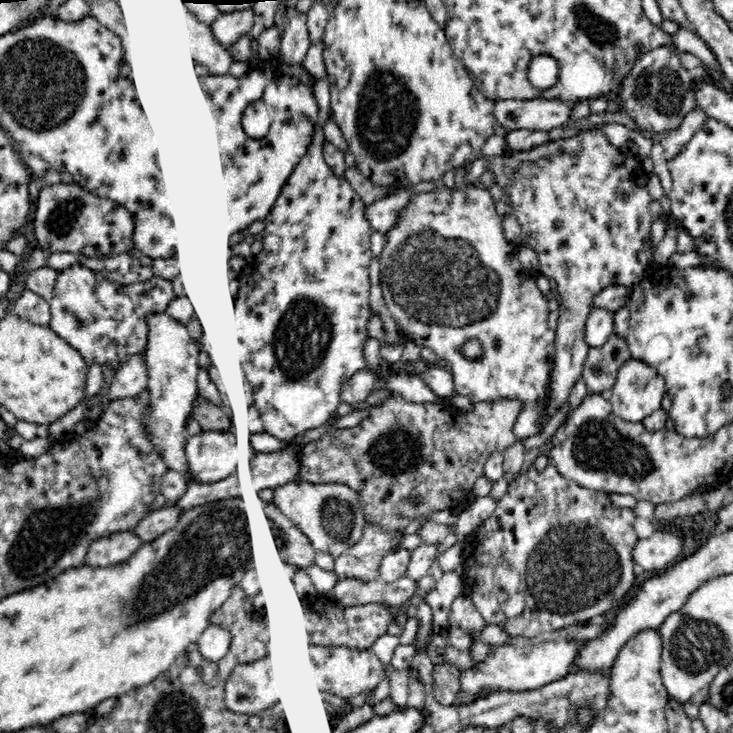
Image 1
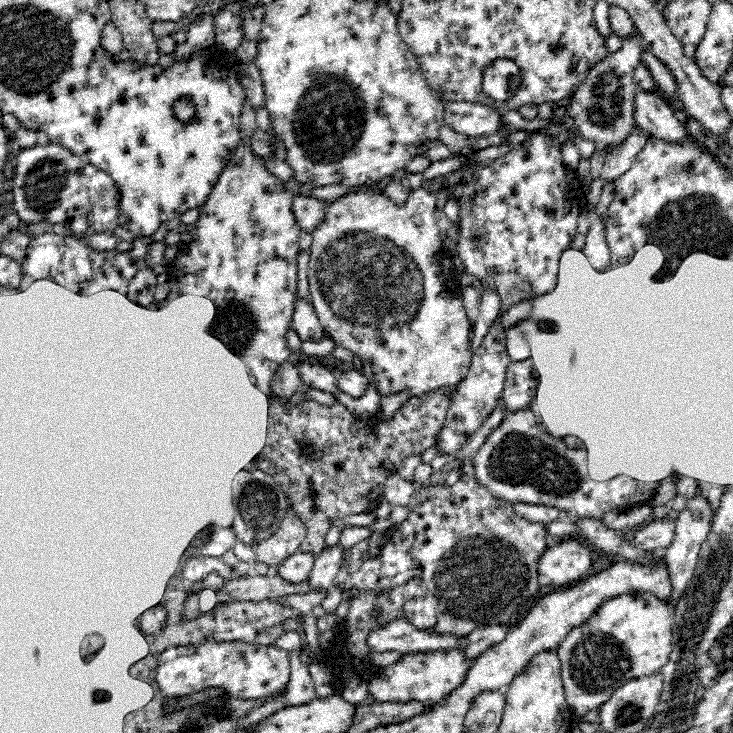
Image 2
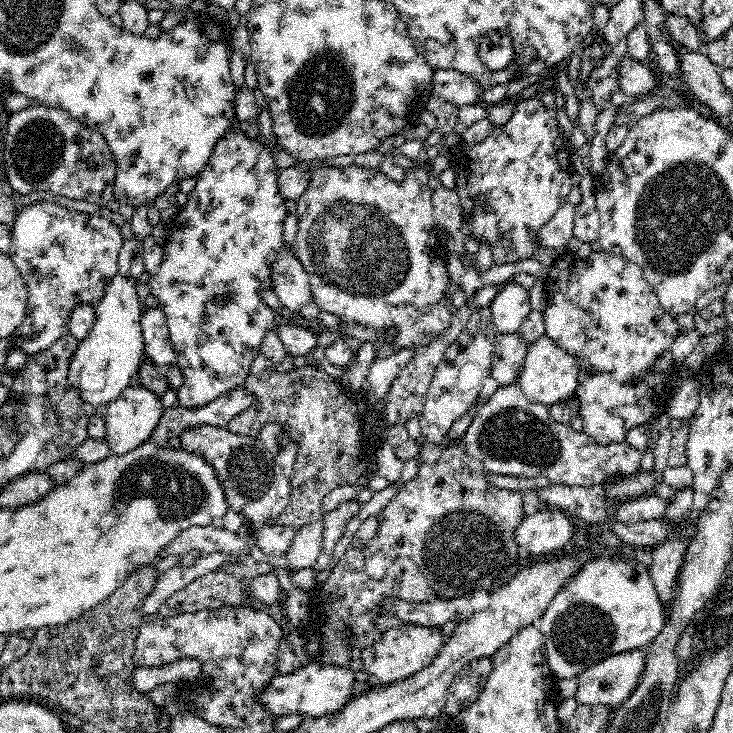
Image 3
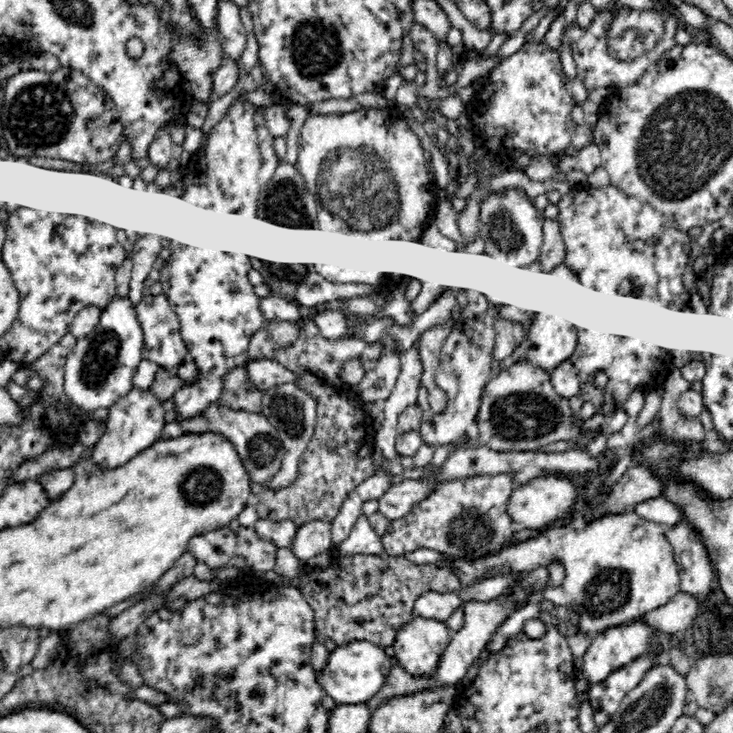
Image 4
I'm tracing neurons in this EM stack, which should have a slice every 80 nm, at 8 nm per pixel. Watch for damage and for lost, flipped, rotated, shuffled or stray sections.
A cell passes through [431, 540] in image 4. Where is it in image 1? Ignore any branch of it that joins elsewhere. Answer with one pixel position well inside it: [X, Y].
[574, 549]

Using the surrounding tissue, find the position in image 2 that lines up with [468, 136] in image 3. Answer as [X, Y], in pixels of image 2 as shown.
[476, 166]

